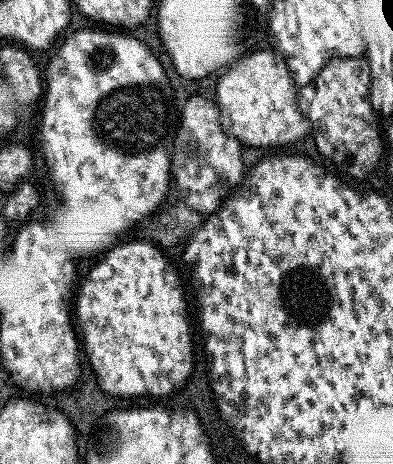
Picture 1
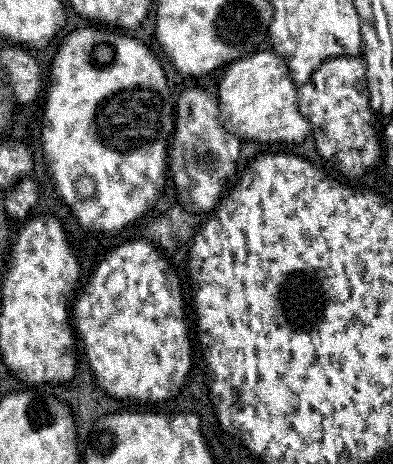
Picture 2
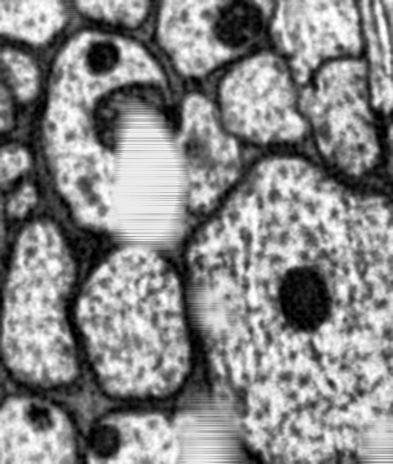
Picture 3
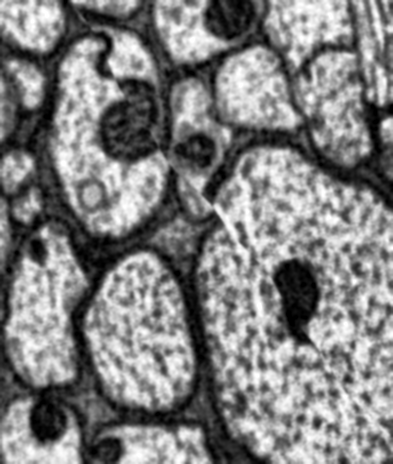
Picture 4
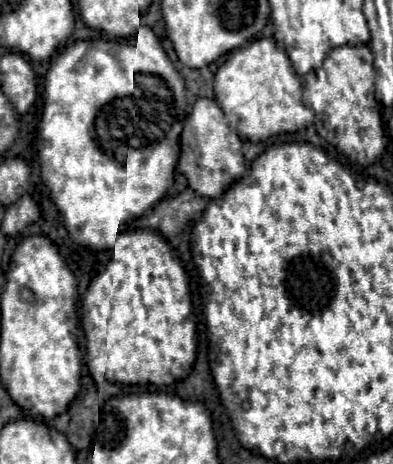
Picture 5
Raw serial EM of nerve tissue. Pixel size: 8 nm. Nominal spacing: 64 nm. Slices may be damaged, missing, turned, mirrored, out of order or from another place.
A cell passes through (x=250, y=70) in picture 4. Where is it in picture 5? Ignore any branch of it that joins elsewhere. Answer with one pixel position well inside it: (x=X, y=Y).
(x=260, y=92)

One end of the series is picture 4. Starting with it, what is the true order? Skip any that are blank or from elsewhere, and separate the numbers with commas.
4, 2, 3, 1, 5

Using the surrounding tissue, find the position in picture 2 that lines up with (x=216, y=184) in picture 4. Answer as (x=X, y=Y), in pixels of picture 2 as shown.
(x=222, y=192)

